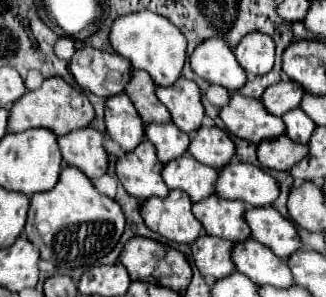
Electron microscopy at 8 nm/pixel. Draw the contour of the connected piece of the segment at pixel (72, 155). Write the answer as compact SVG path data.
M84 127L58 137L58 145L68 165L78 167L90 179L98 179L108 169L104 137L106 133L100 133L94 127Z

